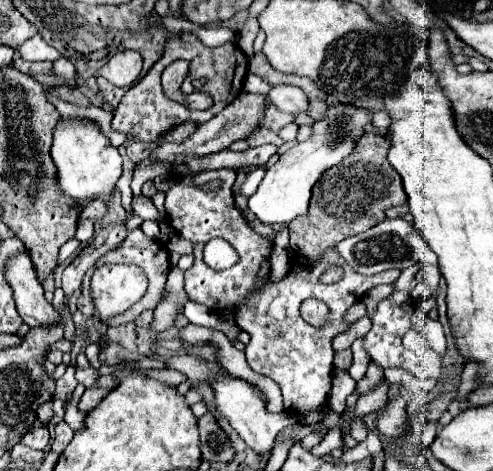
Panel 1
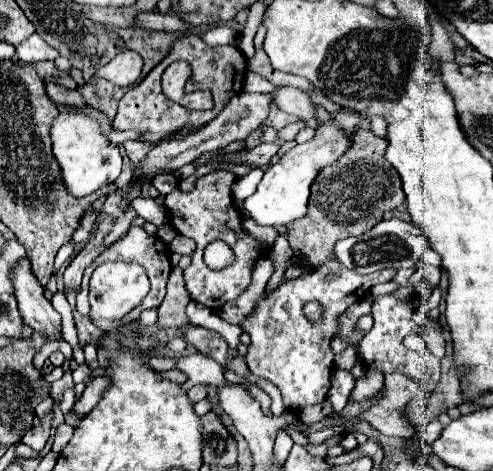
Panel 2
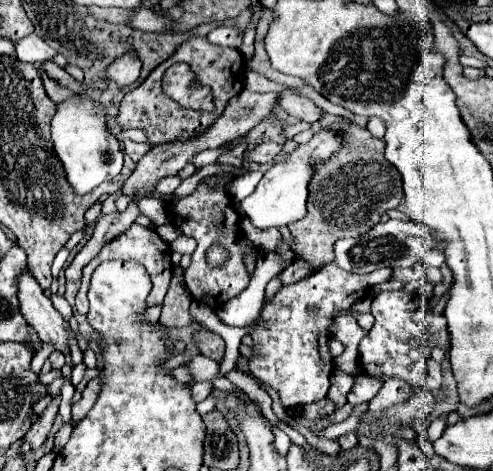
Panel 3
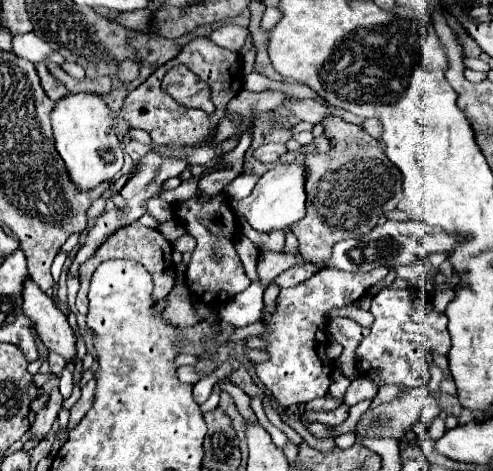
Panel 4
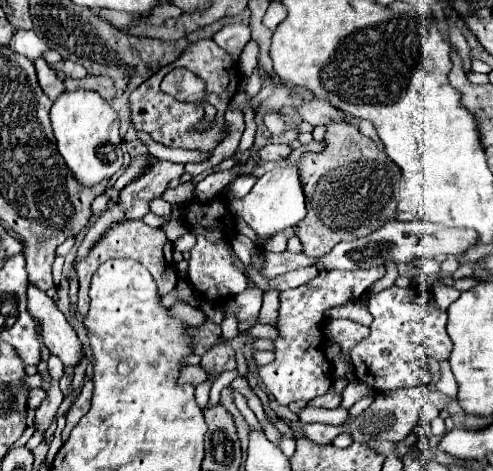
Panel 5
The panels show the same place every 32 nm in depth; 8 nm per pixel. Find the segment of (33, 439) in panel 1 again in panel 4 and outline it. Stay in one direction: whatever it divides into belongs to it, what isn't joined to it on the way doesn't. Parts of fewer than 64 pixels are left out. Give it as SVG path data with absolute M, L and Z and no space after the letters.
M52 390L50 400L46 402L46 406L44 406L40 412L36 412L36 420L34 420L32 428L30 428L32 438L40 438L40 440L42 440L42 438L48 434L52 422L56 420L56 416L58 416L58 412L60 412L62 400L64 400L62 394L60 394L58 390Z

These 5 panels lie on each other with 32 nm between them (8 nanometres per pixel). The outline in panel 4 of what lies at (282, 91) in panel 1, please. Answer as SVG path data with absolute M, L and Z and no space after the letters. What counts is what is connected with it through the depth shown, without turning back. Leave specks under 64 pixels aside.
M290 100L286 104L294 116L298 116L304 122L310 124L320 124L322 120L326 120L328 116L332 116L332 112L328 110L328 106L322 100Z

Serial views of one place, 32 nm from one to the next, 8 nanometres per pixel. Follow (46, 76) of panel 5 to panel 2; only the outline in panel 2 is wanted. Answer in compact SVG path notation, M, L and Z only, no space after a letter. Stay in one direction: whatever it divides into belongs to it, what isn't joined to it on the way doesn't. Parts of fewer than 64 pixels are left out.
M46 82L46 94L56 104L86 104L82 94L78 90L68 90L64 86L58 86L54 82Z

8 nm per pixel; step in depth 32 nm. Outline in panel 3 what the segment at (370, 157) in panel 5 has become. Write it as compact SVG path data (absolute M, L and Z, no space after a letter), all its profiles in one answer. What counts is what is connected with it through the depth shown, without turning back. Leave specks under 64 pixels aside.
M324 114L320 124L324 128L332 128L344 142L340 152L336 152L330 160L316 160L316 164L312 164L316 168L308 184L308 214L288 226L294 236L294 254L312 266L328 264L336 240L366 234L380 222L380 216L386 210L396 208L402 200L400 172L384 158L382 140L374 138L366 128L340 122L332 114Z

